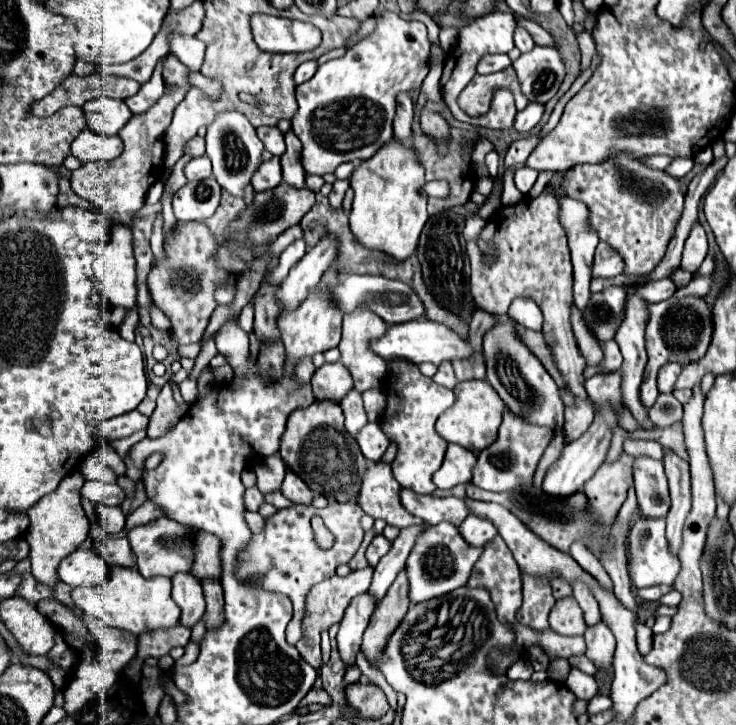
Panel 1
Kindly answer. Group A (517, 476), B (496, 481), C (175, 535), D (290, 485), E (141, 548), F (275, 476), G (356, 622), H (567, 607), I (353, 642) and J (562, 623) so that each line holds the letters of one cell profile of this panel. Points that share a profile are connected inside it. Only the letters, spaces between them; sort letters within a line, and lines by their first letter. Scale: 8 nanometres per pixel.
A B
C E
D
F
G I
H J

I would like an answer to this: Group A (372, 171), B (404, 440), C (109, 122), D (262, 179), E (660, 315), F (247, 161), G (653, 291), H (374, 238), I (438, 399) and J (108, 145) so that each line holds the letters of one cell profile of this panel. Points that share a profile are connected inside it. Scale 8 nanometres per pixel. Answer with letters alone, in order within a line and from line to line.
A H
B I
C
D
E
F
G
J

